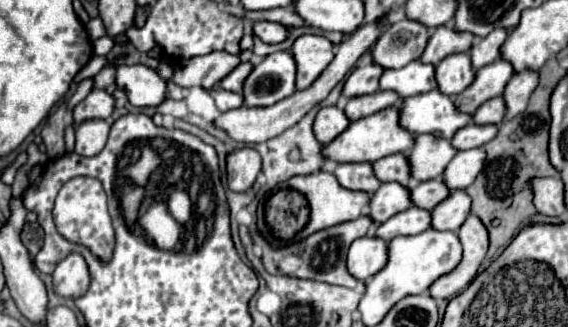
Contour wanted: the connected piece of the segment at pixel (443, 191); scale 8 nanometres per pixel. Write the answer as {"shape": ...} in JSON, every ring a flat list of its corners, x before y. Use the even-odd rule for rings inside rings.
{"shape":[[431,179,431,181,421,181,415,187,411,187,411,199,413,205,423,207,423,209,435,209,441,201,445,201,451,195,451,189,447,187,445,179]]}

